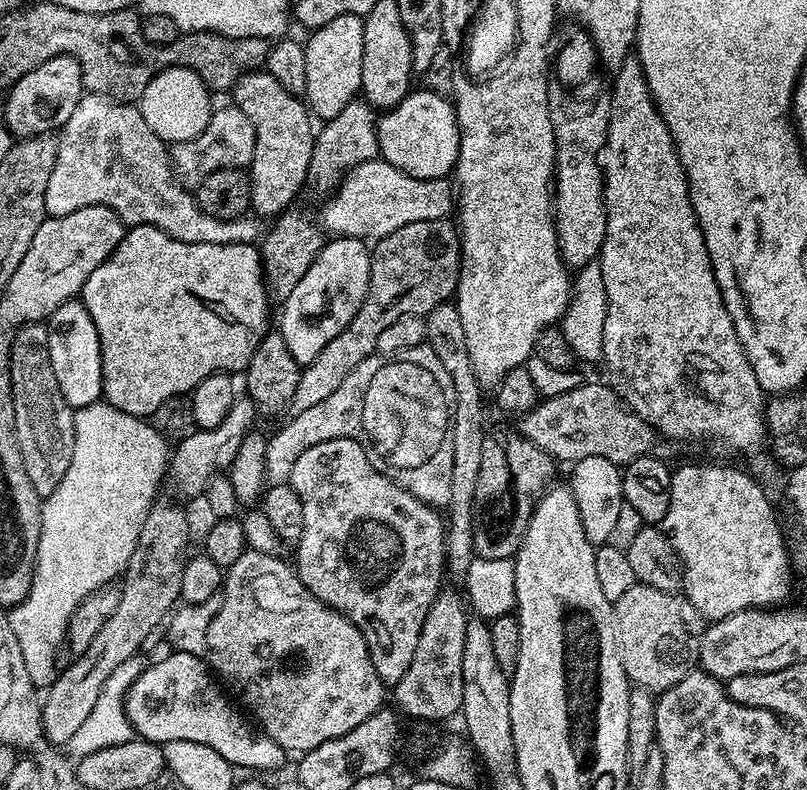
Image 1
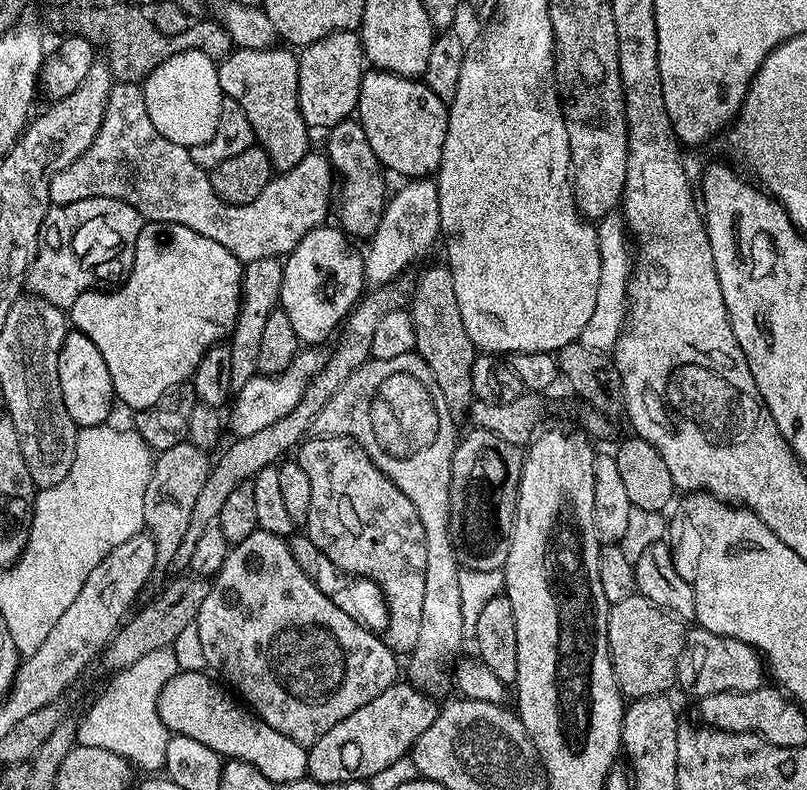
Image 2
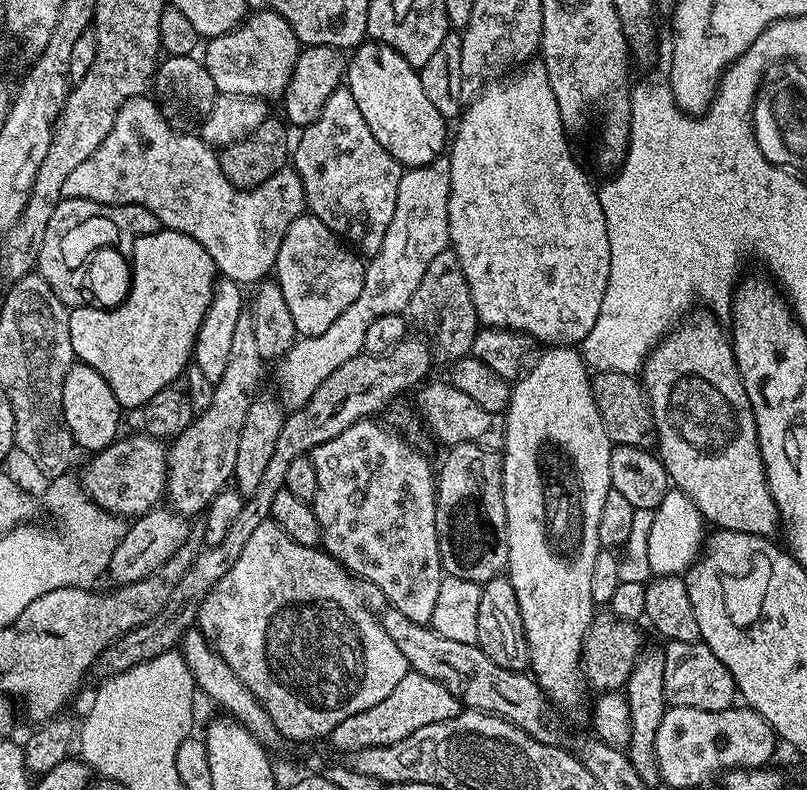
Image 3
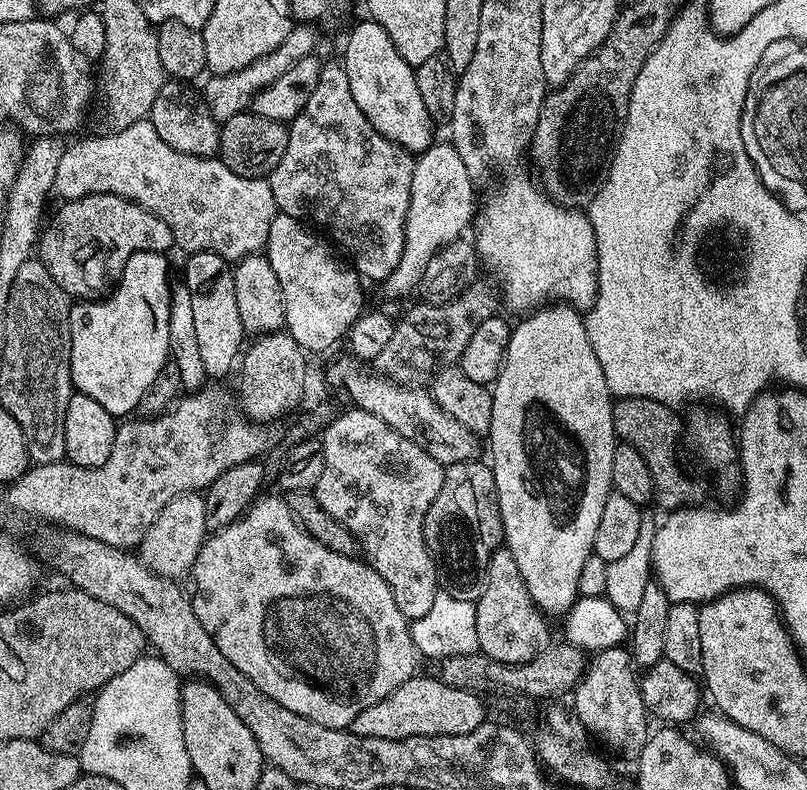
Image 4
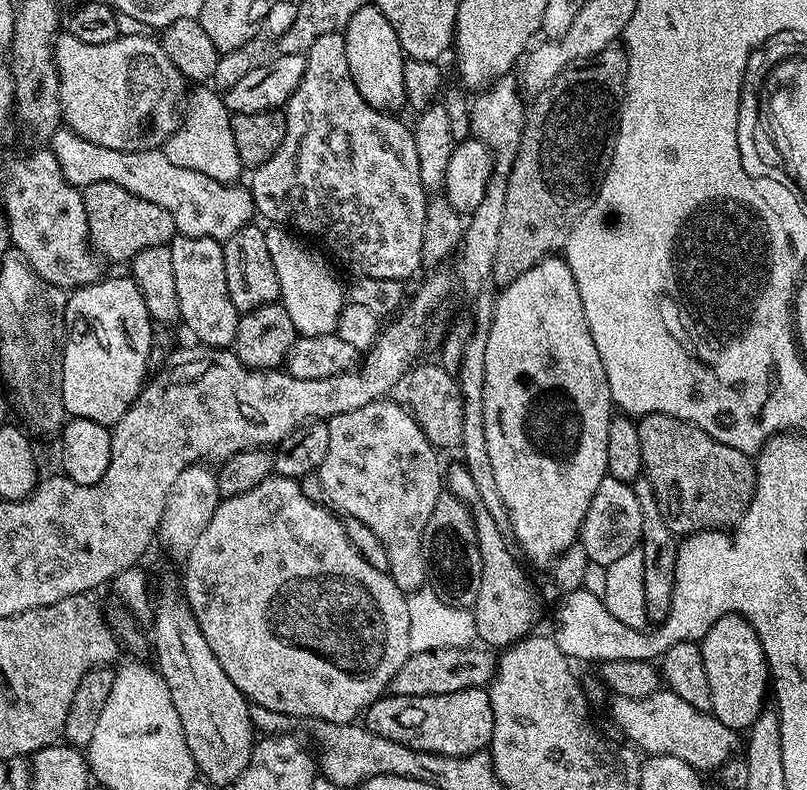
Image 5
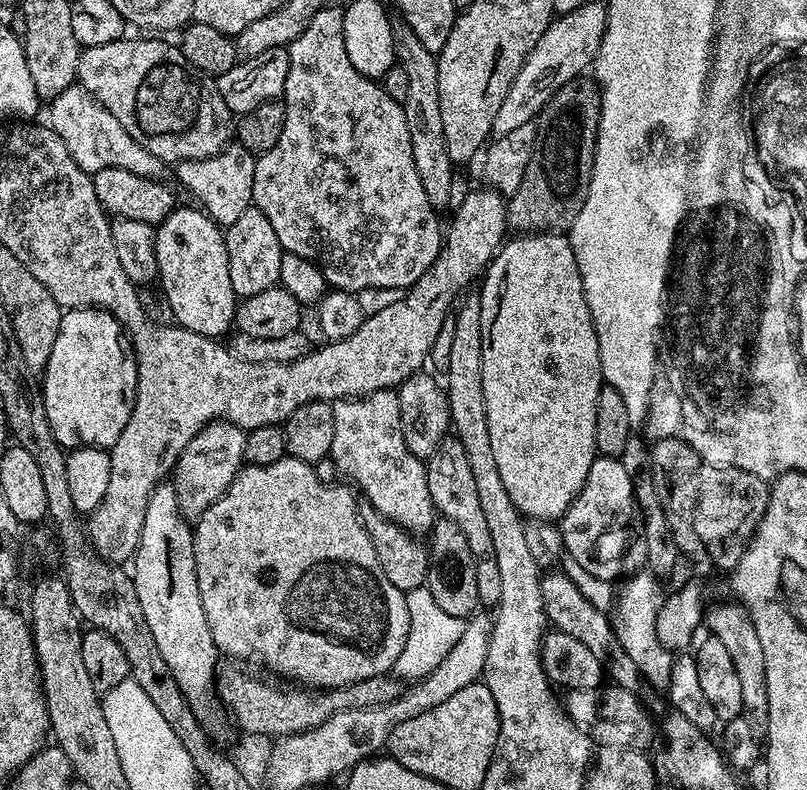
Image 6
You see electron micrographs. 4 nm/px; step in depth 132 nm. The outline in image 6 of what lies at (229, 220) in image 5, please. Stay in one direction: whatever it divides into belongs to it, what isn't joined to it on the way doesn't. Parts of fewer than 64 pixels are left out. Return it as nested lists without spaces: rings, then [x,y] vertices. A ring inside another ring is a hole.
[[[79,82],[62,90],[50,101],[47,108],[48,116],[52,119],[49,120],[50,126],[56,131],[58,138],[66,142],[66,150],[70,150],[70,158],[74,158],[74,162],[78,162],[78,166],[82,166],[84,172],[91,174],[98,170],[118,168],[130,170],[132,174],[142,174],[151,180],[165,175],[164,161],[150,154],[150,150],[146,150],[138,142],[134,142],[134,138],[126,134],[122,122],[118,122],[118,118],[114,118],[114,114],[110,114],[110,110],[106,110],[106,106],[98,103],[96,97]]]

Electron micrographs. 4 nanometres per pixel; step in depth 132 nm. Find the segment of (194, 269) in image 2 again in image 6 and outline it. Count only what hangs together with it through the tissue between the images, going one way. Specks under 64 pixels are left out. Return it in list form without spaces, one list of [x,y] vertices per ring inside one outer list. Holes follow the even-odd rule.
[[[101,308],[67,309],[60,317],[58,338],[54,338],[54,350],[50,350],[48,365],[42,373],[42,391],[46,418],[50,418],[50,430],[66,450],[110,450],[114,442],[118,442],[118,434],[126,430],[130,410],[134,410],[136,401],[136,355],[132,353],[132,342],[119,320]]]

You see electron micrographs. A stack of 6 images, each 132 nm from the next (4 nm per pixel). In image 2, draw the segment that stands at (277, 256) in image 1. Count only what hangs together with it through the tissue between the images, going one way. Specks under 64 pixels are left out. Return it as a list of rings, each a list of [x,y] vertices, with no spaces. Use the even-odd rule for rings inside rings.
[[[275,256],[249,260],[243,265],[244,273],[240,283],[240,309],[232,327],[232,335],[227,341],[230,350],[230,382],[233,389],[246,386],[250,378],[258,374],[258,354],[262,343],[262,333],[272,312],[280,308],[280,291],[284,265]]]

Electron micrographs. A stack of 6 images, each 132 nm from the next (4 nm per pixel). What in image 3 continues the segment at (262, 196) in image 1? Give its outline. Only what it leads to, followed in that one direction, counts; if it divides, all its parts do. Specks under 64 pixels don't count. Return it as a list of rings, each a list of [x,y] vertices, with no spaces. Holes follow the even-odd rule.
[[[267,10],[253,11],[238,27],[221,36],[211,37],[205,44],[202,48],[202,51],[204,50],[202,63],[213,79],[217,93],[226,96],[283,97],[302,51],[300,39],[296,37],[294,30],[290,30],[290,22],[286,22],[286,18],[282,18],[277,12]]]

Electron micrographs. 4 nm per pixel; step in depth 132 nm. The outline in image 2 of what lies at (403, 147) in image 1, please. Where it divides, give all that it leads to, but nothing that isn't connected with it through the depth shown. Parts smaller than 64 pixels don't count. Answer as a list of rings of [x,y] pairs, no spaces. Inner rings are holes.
[[[379,70],[365,71],[356,112],[362,130],[366,130],[366,142],[370,142],[370,150],[374,150],[381,168],[389,173],[397,172],[398,175],[404,176],[400,178],[428,178],[439,169],[442,146],[446,142],[448,104],[419,79],[411,80]]]

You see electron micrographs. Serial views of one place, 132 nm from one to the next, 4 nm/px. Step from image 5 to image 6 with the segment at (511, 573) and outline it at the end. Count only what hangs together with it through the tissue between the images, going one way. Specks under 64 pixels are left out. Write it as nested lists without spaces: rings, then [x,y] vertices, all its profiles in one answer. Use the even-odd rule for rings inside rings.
[[[445,438],[434,450],[434,454],[426,462],[428,473],[426,482],[430,486],[430,498],[433,509],[443,519],[454,522],[458,530],[462,530],[470,550],[476,555],[478,570],[478,598],[481,605],[495,606],[500,603],[502,581],[498,574],[498,562],[492,555],[494,546],[490,539],[490,530],[482,511],[482,501],[478,498],[478,489],[474,486],[474,474],[470,471],[470,461],[466,459],[466,450],[462,450],[462,442],[455,438]]]

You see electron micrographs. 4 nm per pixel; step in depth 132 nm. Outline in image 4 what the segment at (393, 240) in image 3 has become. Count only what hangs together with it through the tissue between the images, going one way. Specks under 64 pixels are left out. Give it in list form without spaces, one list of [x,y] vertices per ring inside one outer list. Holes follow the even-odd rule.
[[[433,142],[425,152],[419,153],[415,157],[416,165],[414,166],[414,182],[410,182],[410,210],[406,214],[406,226],[404,227],[404,253],[402,254],[402,258],[400,259],[400,265],[392,271],[390,275],[388,275],[386,284],[387,287],[390,286],[396,292],[408,292],[411,290],[419,289],[420,279],[422,278],[422,274],[426,272],[426,265],[430,262],[430,258],[434,256],[438,252],[438,250],[450,242],[454,240],[459,240],[461,237],[465,235],[464,232],[474,220],[474,212],[472,216],[472,184],[474,184],[474,177],[468,173],[466,170],[466,162],[462,162],[462,158],[458,158],[458,150],[454,150],[454,146],[450,142],[444,142],[444,144],[440,144],[440,142]]]

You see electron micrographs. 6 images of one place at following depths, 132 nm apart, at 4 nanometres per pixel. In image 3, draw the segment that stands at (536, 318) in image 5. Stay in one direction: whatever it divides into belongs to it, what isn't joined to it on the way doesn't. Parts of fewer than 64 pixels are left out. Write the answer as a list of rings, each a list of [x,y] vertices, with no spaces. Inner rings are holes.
[[[548,346],[535,357],[534,363],[511,385],[512,396],[503,413],[504,447],[502,449],[502,490],[506,506],[506,530],[508,531],[508,566],[506,575],[514,586],[514,594],[518,594],[518,610],[522,610],[522,626],[528,643],[528,662],[531,675],[540,683],[540,689],[548,695],[561,713],[576,712],[584,704],[586,681],[582,667],[584,639],[592,625],[594,605],[590,598],[590,577],[594,571],[594,558],[602,551],[598,542],[598,521],[602,518],[602,506],[606,502],[606,494],[612,489],[610,478],[610,454],[614,447],[612,439],[606,434],[606,426],[602,422],[602,414],[598,414],[598,406],[592,393],[592,376],[584,362],[583,355],[572,346]]]

